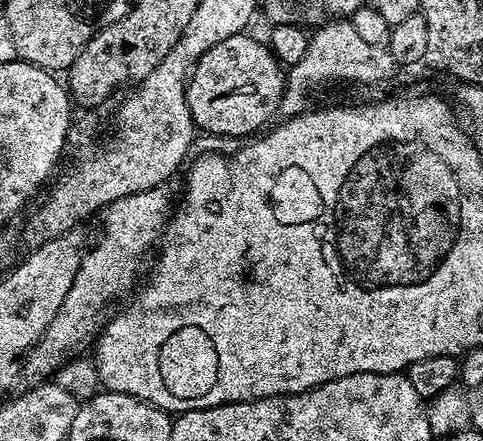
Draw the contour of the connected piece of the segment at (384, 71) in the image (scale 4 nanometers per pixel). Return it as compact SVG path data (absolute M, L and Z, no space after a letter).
M337 19L322 24L309 38L307 51L301 61L288 68L285 77L286 90L291 94L303 94L305 89L325 85L328 81L351 81L363 85L373 85L387 80L397 64L387 47L368 44L345 19Z

